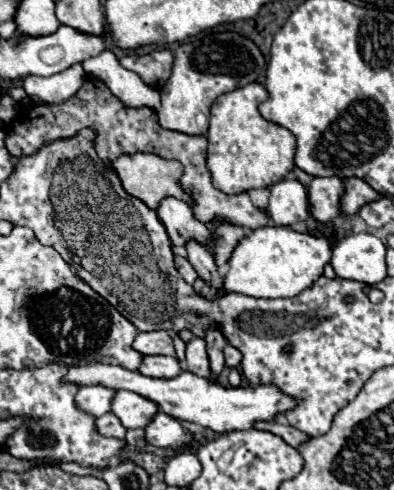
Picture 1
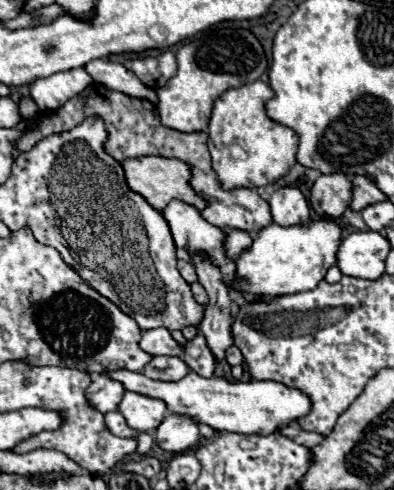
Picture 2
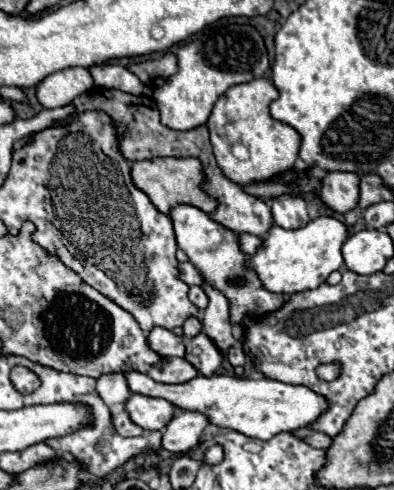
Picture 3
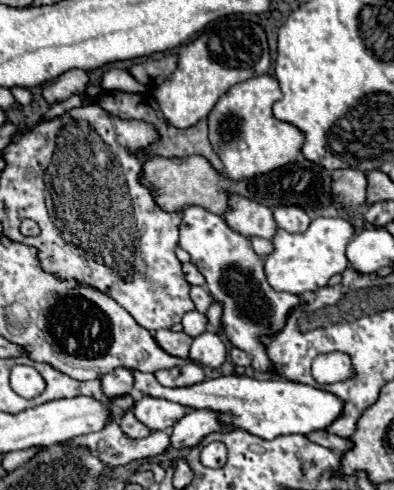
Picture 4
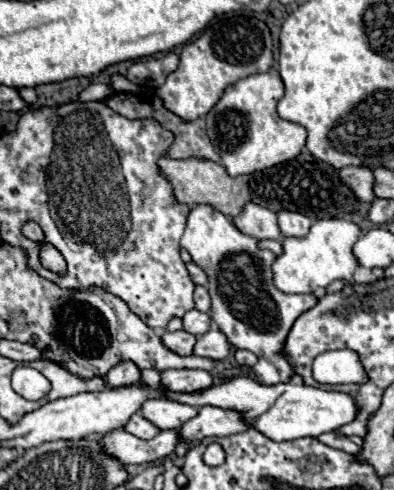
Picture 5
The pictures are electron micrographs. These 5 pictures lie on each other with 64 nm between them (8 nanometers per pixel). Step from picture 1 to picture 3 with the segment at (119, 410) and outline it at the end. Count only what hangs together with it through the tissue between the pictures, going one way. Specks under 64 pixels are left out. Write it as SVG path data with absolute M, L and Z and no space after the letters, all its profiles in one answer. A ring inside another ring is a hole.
M132 394L126 400L126 412L136 426L140 426L146 432L154 432L154 430L162 430L164 424L168 424L176 408L172 408L172 404L168 404L162 398Z

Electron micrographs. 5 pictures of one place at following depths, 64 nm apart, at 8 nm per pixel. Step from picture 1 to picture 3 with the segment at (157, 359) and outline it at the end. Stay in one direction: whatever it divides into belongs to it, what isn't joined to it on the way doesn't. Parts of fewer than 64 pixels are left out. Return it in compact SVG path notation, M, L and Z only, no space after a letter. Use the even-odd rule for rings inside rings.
M164 358L148 370L148 376L156 382L180 384L180 382L190 380L192 376L198 376L198 372L184 358Z

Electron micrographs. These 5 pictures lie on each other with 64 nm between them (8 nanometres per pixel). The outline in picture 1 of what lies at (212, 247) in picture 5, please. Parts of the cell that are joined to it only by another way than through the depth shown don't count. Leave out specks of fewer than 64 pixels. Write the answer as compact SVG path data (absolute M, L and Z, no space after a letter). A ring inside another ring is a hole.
M162 198L156 210L160 222L164 224L168 238L174 246L184 246L188 238L196 238L200 244L210 242L210 230L206 224L194 220L192 208L176 198Z

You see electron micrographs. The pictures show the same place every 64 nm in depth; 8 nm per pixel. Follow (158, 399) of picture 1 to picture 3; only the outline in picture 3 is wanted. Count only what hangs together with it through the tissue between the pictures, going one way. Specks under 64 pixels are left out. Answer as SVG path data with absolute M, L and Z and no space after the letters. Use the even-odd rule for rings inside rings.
M126 372L124 376L128 382L128 388L136 394L164 398L180 410L204 414L208 422L218 428L230 428L260 440L270 440L274 434L292 432L292 430L310 426L312 420L316 420L320 412L326 408L326 400L314 394L310 388L292 386L292 384L284 384L268 378L250 380L250 378L216 376L216 374L206 378L198 374L196 378L182 384L160 384L140 372Z

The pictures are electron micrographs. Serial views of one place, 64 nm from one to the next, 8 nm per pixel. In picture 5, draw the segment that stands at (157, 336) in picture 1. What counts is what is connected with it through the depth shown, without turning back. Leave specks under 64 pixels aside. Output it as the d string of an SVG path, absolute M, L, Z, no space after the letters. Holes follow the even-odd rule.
M166 330L166 332L160 334L160 340L162 340L162 344L164 344L168 350L172 350L172 352L176 352L176 354L180 354L180 356L188 356L188 354L192 354L196 336L184 332L184 330L180 330L180 332L168 332L168 330Z

